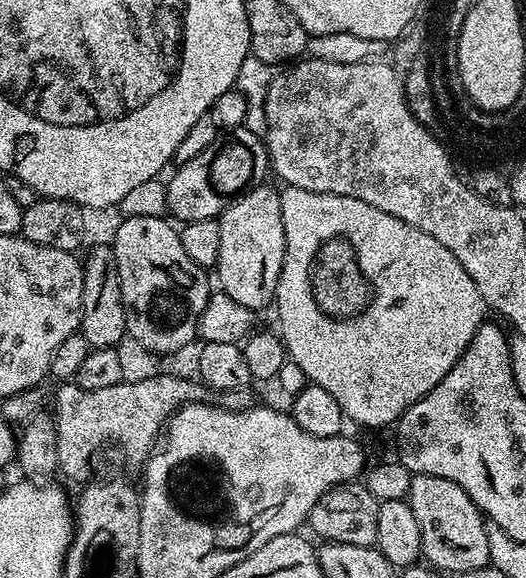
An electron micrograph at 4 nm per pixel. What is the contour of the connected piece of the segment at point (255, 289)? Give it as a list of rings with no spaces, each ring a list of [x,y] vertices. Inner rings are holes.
[[[259,186],[251,188],[249,192],[245,192],[243,196],[237,196],[225,209],[222,215],[217,217],[220,226],[220,258],[216,265],[216,273],[218,272],[218,280],[216,276],[216,284],[221,291],[228,294],[228,298],[233,298],[235,302],[240,302],[240,306],[248,306],[255,310],[271,307],[274,304],[274,295],[276,294],[276,286],[280,282],[280,270],[284,262],[284,254],[286,253],[286,243],[284,242],[284,222],[282,221],[282,198],[277,191],[266,188],[267,186]]]

